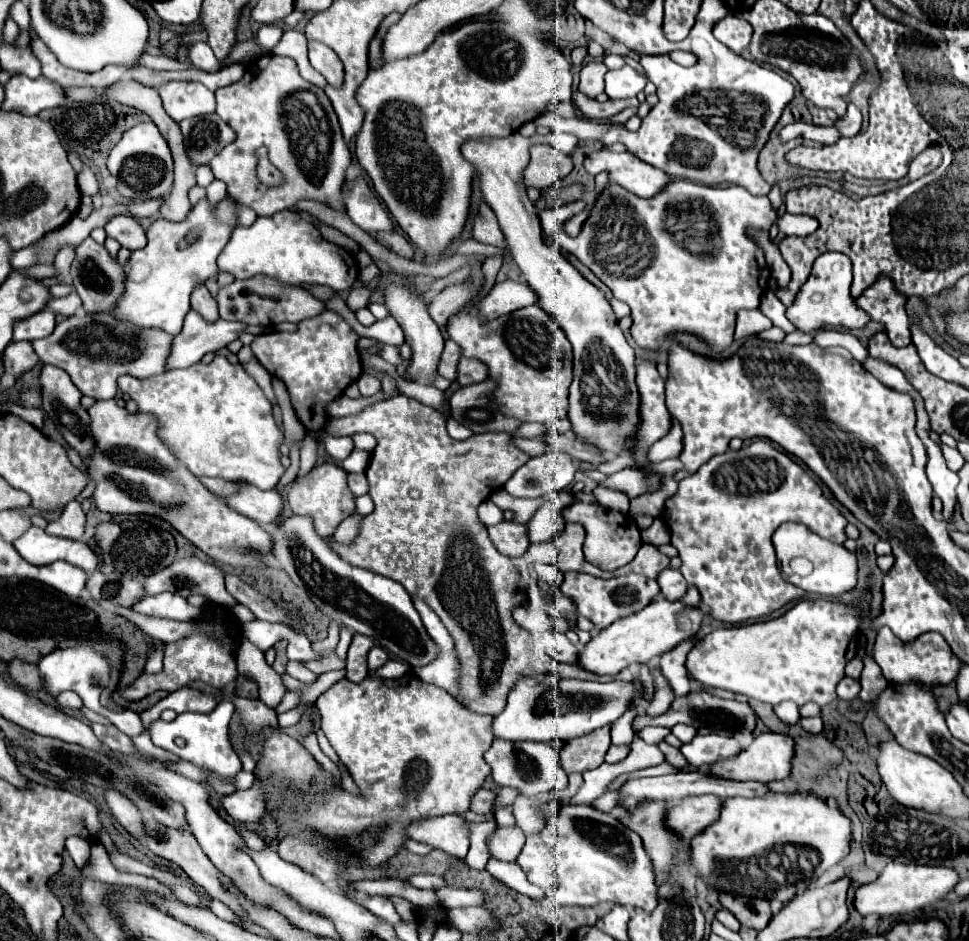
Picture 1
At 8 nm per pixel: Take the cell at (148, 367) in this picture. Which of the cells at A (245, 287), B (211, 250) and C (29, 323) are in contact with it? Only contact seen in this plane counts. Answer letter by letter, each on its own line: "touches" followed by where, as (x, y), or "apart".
A: apart
B: touches (139, 327)
C: touches (45, 336)

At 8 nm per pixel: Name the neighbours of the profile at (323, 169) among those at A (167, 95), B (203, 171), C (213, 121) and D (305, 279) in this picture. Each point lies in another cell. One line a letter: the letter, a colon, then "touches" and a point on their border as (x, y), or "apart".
A: touches (215, 102)
B: touches (211, 170)
C: touches (231, 128)
D: touches (275, 212)

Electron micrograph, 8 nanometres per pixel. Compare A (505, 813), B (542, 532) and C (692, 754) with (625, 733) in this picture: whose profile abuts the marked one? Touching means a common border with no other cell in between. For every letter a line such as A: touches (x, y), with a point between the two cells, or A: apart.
A: apart
B: apart
C: apart

